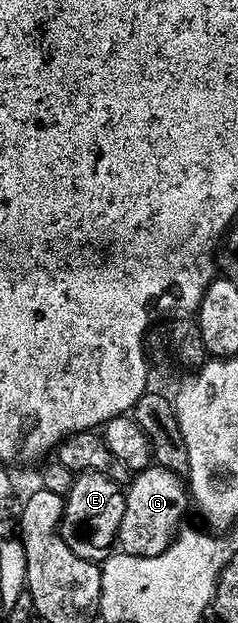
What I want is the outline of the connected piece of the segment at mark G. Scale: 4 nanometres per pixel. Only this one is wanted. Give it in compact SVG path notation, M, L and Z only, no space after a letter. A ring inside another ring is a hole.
M150 466L138 471L128 481L124 493L125 509L123 522L119 522L116 547L132 556L159 554L173 541L182 527L181 519L184 518L185 511L191 508L191 497L182 477L166 468Z

